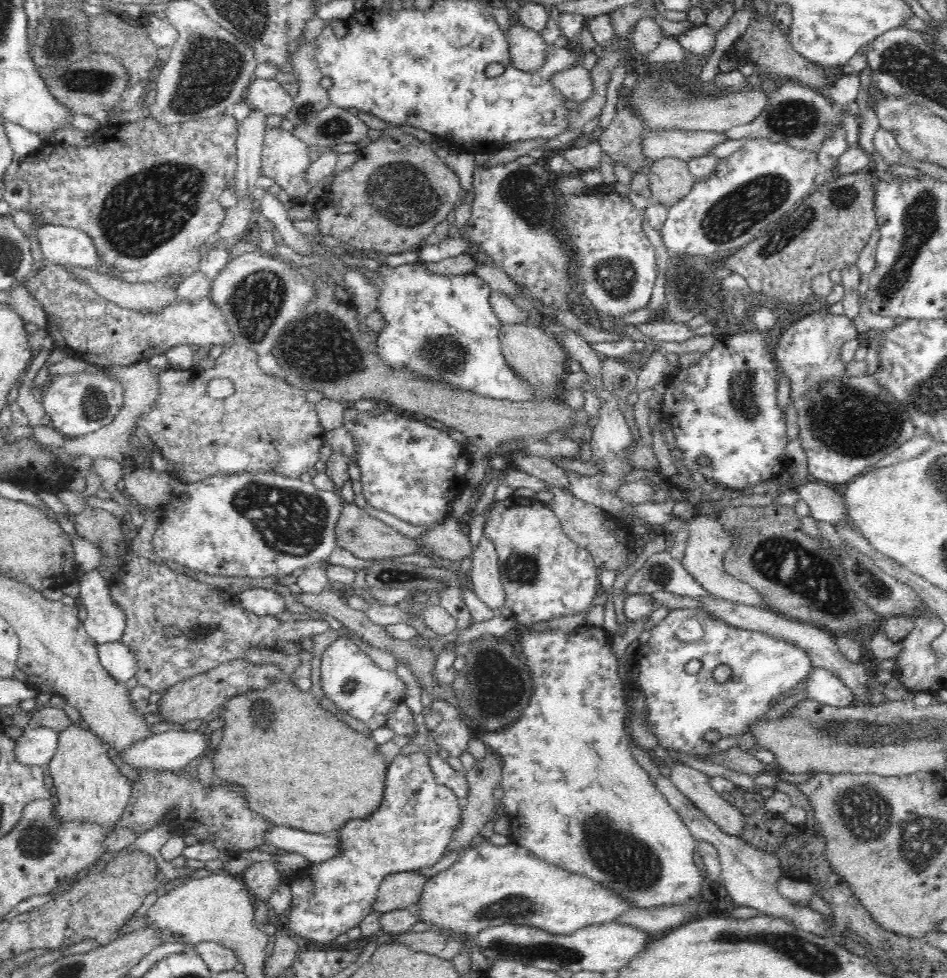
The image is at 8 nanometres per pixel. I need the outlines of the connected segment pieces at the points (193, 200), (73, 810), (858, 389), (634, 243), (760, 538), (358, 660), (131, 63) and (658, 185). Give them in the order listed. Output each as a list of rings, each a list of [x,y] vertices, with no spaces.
[[[145,110],[138,120],[130,120],[125,123],[112,123],[107,126],[99,126],[90,136],[87,145],[64,145],[53,142],[46,143],[42,149],[20,159],[19,169],[15,178],[26,180],[31,187],[31,198],[26,208],[32,216],[39,217],[41,224],[64,226],[76,228],[89,235],[94,240],[98,251],[102,253],[102,259],[108,263],[114,263],[119,268],[116,277],[122,277],[130,282],[154,282],[163,276],[182,272],[184,278],[194,274],[199,266],[201,247],[204,246],[222,226],[228,208],[219,204],[220,195],[226,190],[228,182],[235,178],[237,170],[237,126],[234,114],[231,111],[220,113],[218,116],[205,119],[192,119],[180,121],[179,123],[160,125],[158,120],[152,116],[145,117]]]
[[[70,723],[59,732],[56,754],[48,764],[54,781],[53,798],[56,800],[56,815],[64,821],[92,821],[102,823],[108,830],[123,813],[131,797],[131,783],[114,764],[110,746],[102,737],[81,724]]]
[[[813,313],[809,316],[804,316],[795,323],[790,324],[789,328],[778,339],[778,344],[774,348],[774,356],[776,363],[778,363],[779,372],[782,372],[784,376],[787,376],[790,380],[790,396],[794,408],[796,408],[797,424],[799,426],[799,439],[802,443],[802,447],[805,449],[805,453],[808,461],[809,473],[818,481],[826,480],[826,482],[844,484],[854,480],[856,476],[861,475],[864,472],[868,472],[869,468],[872,468],[873,464],[876,464],[880,459],[883,459],[886,455],[892,454],[900,446],[908,443],[912,437],[915,436],[915,426],[908,420],[907,414],[904,416],[900,404],[894,402],[893,396],[887,394],[881,386],[877,386],[875,380],[871,378],[871,375],[863,376],[847,376],[846,375],[846,362],[842,362],[839,358],[839,354],[842,345],[849,340],[857,337],[856,326],[854,321],[845,315],[837,316],[831,313]]]
[[[610,185],[592,187],[586,195],[577,198],[562,196],[562,208],[565,208],[565,232],[568,232],[571,244],[575,245],[574,274],[578,276],[577,282],[582,285],[584,294],[598,314],[622,319],[623,316],[648,308],[658,276],[658,264],[654,253],[656,250],[644,232],[644,222],[647,220],[645,210],[638,210],[628,198],[621,197]]]
[[[775,503],[766,506],[725,507],[716,519],[734,538],[733,545],[726,551],[723,560],[726,572],[762,593],[771,610],[787,618],[809,623],[835,636],[852,636],[866,630],[875,633],[884,624],[887,616],[870,608],[866,600],[862,600],[858,592],[850,587],[840,554],[834,555],[828,547],[822,547],[820,539],[808,535],[802,529],[802,518],[796,514],[794,507]]]
[[[344,636],[323,653],[320,684],[322,692],[338,710],[364,722],[372,731],[385,726],[386,716],[405,699],[405,685],[397,672],[382,669],[355,641]]]
[[[126,12],[90,15],[90,46],[94,53],[112,53],[114,57],[120,59],[132,74],[128,90],[138,81],[150,80],[152,70],[159,69],[160,61],[156,54],[158,46],[149,38],[144,18],[132,18]]]
[[[674,157],[656,160],[646,174],[655,201],[667,208],[681,202],[698,182],[689,170],[689,162]]]

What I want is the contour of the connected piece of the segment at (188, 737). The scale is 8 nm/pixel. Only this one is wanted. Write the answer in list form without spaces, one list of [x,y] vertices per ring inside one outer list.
[[[203,727],[195,731],[186,731],[179,729],[172,729],[162,733],[150,736],[138,744],[134,744],[128,752],[120,754],[120,760],[128,764],[135,770],[138,767],[158,768],[158,769],[175,769],[182,768],[190,764],[194,758],[202,756],[204,750],[212,744],[212,740],[204,734]]]

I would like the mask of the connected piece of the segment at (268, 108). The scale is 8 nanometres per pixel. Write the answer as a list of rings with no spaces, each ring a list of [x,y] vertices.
[[[254,78],[245,92],[244,100],[258,110],[276,116],[286,116],[294,106],[293,96],[276,79]]]

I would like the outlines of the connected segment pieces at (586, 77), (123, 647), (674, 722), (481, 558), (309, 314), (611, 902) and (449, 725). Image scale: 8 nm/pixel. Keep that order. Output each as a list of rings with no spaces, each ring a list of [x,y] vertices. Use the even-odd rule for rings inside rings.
[[[582,64],[556,74],[552,81],[562,91],[562,95],[573,101],[584,102],[596,94],[596,85],[592,81],[590,70],[582,67]]]
[[[114,641],[99,644],[101,664],[111,673],[113,678],[126,682],[135,678],[139,672],[139,661],[124,642]]]
[[[680,608],[669,610],[668,615],[651,630],[652,637],[648,642],[642,643],[630,660],[636,667],[636,680],[628,683],[632,691],[641,692],[646,700],[646,716],[644,717],[649,730],[657,742],[668,752],[676,752],[682,756],[698,758],[698,760],[712,760],[718,754],[726,752],[732,745],[740,745],[747,753],[762,749],[762,745],[754,737],[754,729],[750,726],[764,724],[768,720],[792,716],[804,701],[814,701],[822,707],[846,707],[855,702],[852,689],[838,679],[831,670],[812,667],[810,656],[800,648],[782,641],[760,631],[732,626],[726,621],[714,620],[703,610]],[[690,660],[700,660],[702,668],[696,674],[686,670]],[[718,666],[730,668],[730,678],[726,682],[714,680],[714,670]],[[805,682],[804,690],[790,695],[788,692],[799,684]],[[706,730],[718,730],[722,733],[722,740],[716,746],[708,746],[702,742],[702,735]]]
[[[490,537],[480,538],[472,554],[472,567],[467,576],[469,587],[488,608],[500,615],[505,596],[501,586],[499,556]]]
[[[315,273],[316,287],[319,290],[319,300],[316,304],[304,308],[300,316],[291,320],[281,332],[280,336],[273,344],[272,354],[284,372],[284,379],[292,386],[304,391],[318,390],[322,396],[339,401],[355,401],[365,398],[372,402],[383,402],[395,404],[397,408],[402,408],[409,412],[416,412],[438,420],[446,424],[449,428],[459,430],[470,442],[480,448],[482,452],[488,450],[494,452],[496,444],[508,442],[508,440],[526,440],[526,442],[548,442],[548,438],[562,434],[562,438],[574,440],[581,444],[591,443],[594,428],[600,414],[594,418],[586,414],[586,410],[574,410],[564,401],[549,399],[542,402],[528,400],[497,399],[484,396],[474,389],[460,389],[458,385],[448,383],[448,381],[438,381],[438,379],[428,379],[424,375],[418,375],[416,371],[410,371],[408,367],[392,367],[380,359],[378,355],[378,333],[366,328],[363,318],[357,311],[347,304],[340,303],[334,297],[334,285],[327,277]]]
[[[484,841],[466,849],[446,870],[430,876],[421,888],[415,908],[418,923],[428,924],[432,931],[448,930],[462,936],[477,937],[486,928],[506,924],[533,926],[554,934],[571,933],[588,925],[616,921],[618,916],[622,916],[622,912],[632,907],[608,888],[592,882],[585,876],[566,872],[544,862],[515,842],[495,846]]]
[[[433,700],[430,706],[432,712],[444,714],[443,722],[433,731],[434,739],[451,756],[460,758],[470,750],[470,738],[474,733],[462,722],[458,713],[442,700]]]

